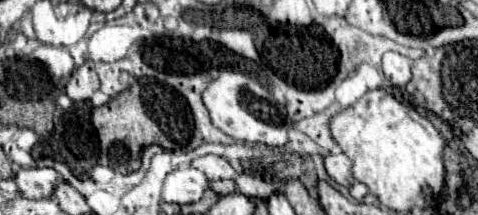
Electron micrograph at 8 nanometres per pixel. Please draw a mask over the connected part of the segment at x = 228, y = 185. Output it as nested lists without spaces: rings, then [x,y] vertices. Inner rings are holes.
[[[219,180],[219,182],[211,182],[211,188],[213,188],[217,194],[225,196],[225,194],[235,192],[235,190],[237,190],[237,184],[235,184],[233,180]]]

